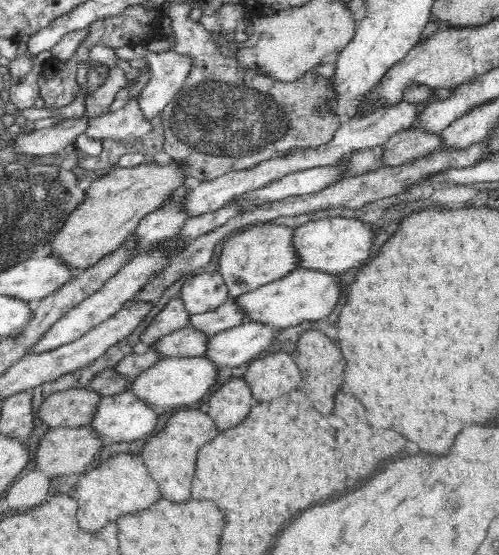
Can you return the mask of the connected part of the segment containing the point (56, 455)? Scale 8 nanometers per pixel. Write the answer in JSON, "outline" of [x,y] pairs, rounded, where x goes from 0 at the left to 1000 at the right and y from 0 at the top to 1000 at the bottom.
{"outline":[[[178,766],[150,771],[98,771],[70,807],[70,843],[100,861],[114,861],[114,858],[130,854],[160,856],[186,832],[190,820],[204,811],[206,804],[192,780],[178,773]]]}

